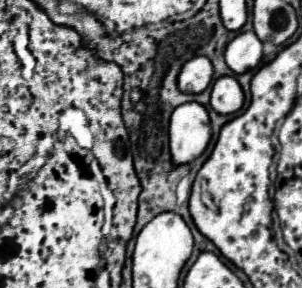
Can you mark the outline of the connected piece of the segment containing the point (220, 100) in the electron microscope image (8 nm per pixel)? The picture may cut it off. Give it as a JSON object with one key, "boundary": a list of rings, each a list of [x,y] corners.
{"boundary":[[[230,75],[220,77],[214,85],[212,85],[212,97],[210,97],[210,107],[216,113],[222,115],[230,115],[240,111],[240,107],[244,105],[244,93],[238,85],[238,81]]]}

